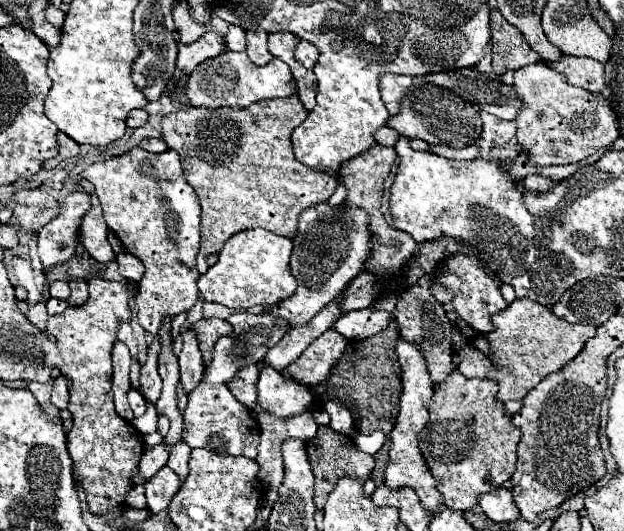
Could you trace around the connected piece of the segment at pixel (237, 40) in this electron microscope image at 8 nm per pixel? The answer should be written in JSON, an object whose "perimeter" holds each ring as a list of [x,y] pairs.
{"perimeter":[[[229,26],[227,30],[227,36],[225,36],[225,44],[229,50],[235,50],[235,52],[243,52],[245,50],[245,30],[239,28],[239,26]]]}

